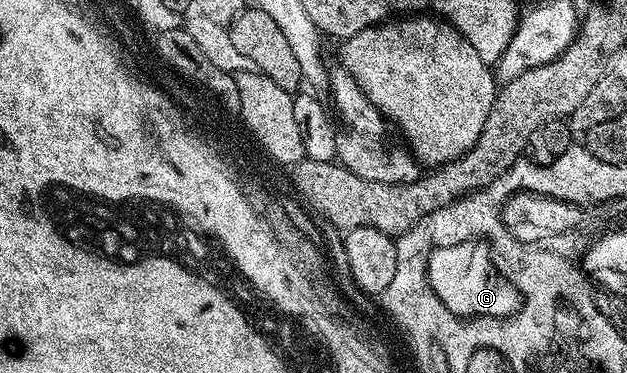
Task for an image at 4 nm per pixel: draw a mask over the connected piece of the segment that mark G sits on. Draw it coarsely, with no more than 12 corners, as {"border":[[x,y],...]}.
{"border":[[484,234],[431,254],[430,296],[456,323],[526,312]]}

